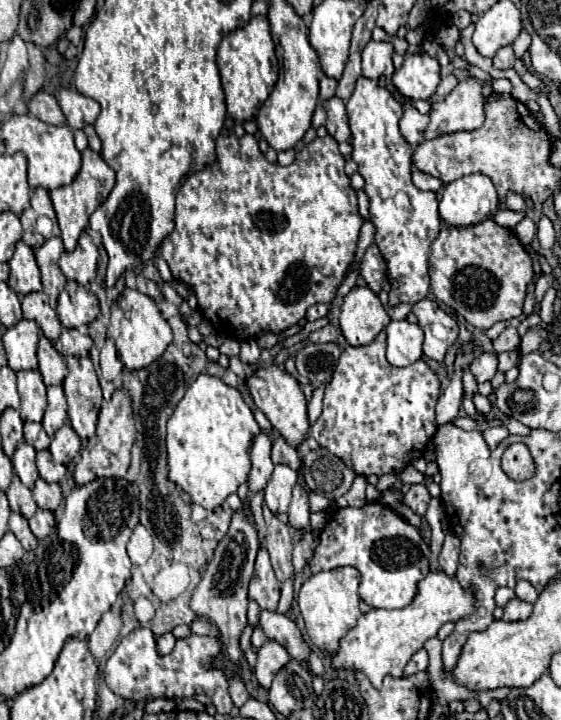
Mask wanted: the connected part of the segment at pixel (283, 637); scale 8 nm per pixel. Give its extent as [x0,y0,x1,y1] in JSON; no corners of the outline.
[259,610,311,662]

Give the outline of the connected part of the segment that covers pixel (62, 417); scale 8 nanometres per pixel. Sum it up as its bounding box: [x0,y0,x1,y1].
[43,386,67,438]

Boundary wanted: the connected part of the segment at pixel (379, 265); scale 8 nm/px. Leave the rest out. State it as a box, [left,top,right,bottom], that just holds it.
[361,244,387,296]

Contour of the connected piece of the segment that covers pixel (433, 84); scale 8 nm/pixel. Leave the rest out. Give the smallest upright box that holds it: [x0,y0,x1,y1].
[393,52,441,100]

